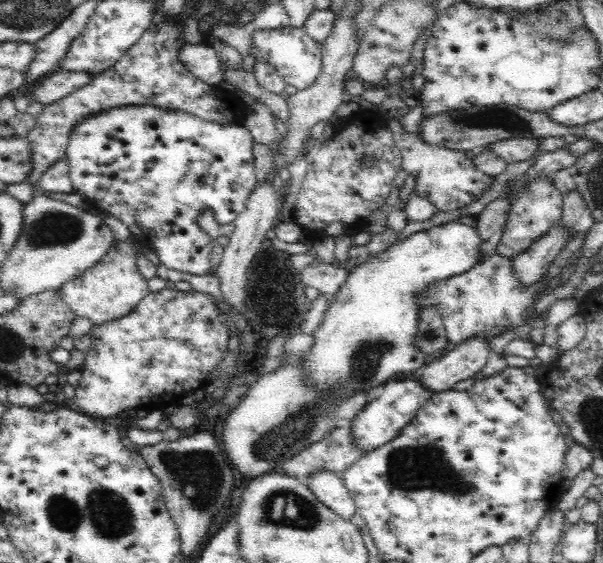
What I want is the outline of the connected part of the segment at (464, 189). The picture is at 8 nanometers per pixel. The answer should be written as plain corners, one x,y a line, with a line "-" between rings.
380,115
379,120
394,134
396,146
400,149
403,158
402,168
414,175
415,186
412,192
432,202
432,205
436,206
436,211
462,209
472,201
480,199
482,194
492,187
493,177
475,167
473,152
426,144
415,133
405,133
397,119

